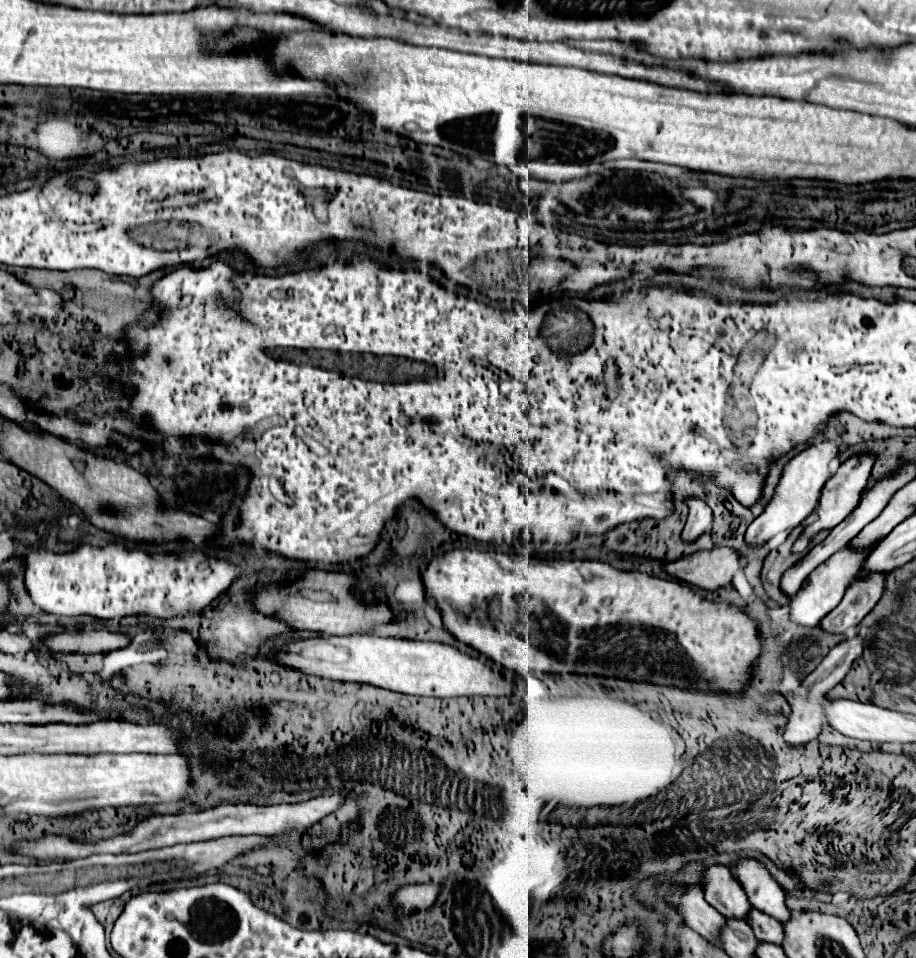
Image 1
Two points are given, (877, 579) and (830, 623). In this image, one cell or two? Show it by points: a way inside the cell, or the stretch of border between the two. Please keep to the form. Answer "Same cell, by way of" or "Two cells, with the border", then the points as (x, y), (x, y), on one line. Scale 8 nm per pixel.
Same cell, by way of (845, 601), (838, 611)

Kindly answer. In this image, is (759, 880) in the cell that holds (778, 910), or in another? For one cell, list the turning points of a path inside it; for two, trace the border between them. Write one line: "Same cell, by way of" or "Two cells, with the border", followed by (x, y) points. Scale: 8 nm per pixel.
Same cell, by way of (770, 895)

